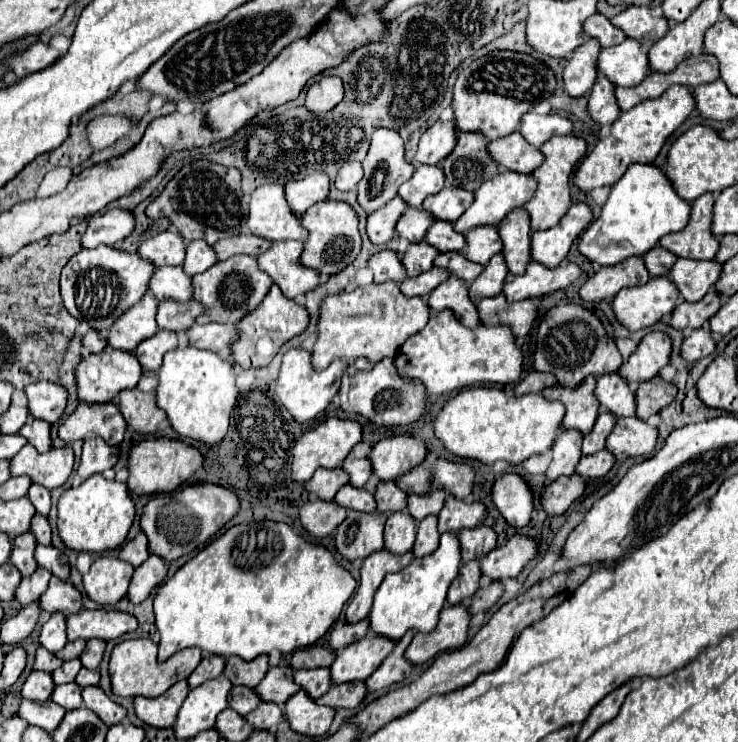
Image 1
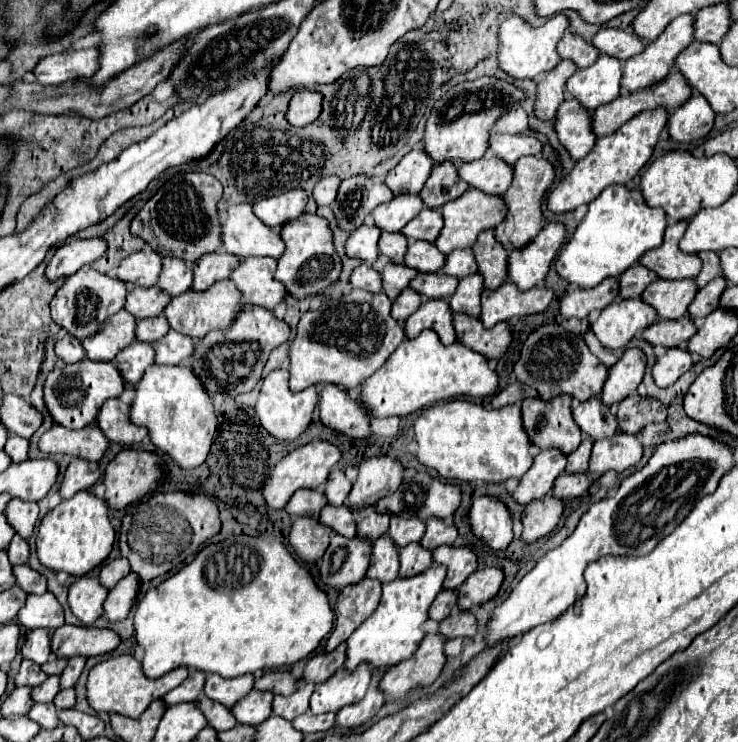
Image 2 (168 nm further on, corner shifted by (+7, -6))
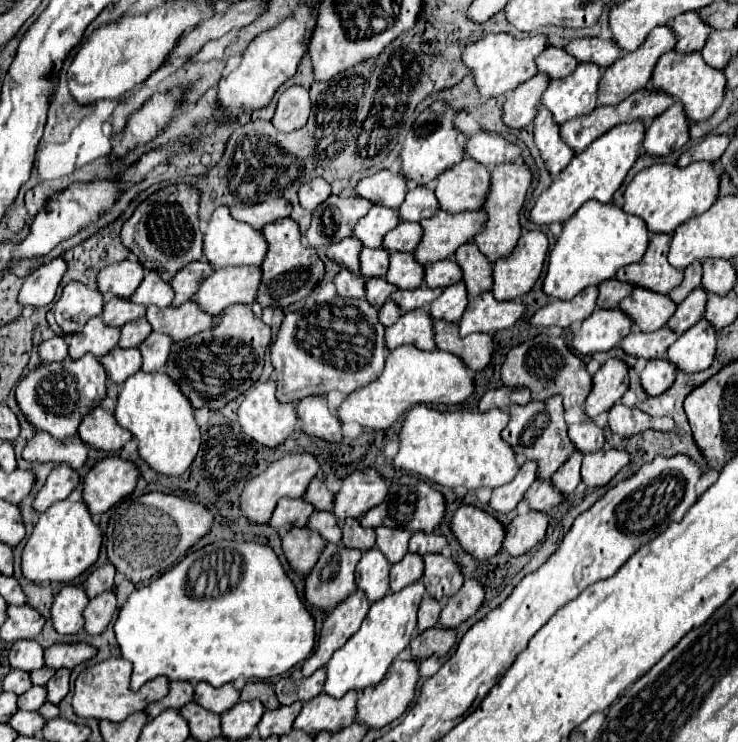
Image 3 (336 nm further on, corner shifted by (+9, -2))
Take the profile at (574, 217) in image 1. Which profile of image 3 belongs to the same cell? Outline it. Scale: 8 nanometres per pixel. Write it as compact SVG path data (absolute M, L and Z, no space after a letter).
M533 230L521 236L515 250L493 264L493 294L497 300L515 300L529 292L537 282L547 258L549 238L545 232Z

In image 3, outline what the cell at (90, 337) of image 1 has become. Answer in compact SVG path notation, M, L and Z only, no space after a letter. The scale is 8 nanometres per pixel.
M55 336L39 346L39 356L43 364L47 362L63 362L69 356L69 346L63 336Z

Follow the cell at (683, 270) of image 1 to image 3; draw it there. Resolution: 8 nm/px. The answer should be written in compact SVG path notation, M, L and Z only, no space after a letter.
M637 286L627 298L621 300L619 308L625 310L625 314L629 314L643 332L655 332L669 322L677 310L677 304L667 294Z

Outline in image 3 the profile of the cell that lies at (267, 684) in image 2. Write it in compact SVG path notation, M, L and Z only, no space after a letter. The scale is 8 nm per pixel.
M247 682L245 684L245 688L241 690L241 700L253 700L253 698L259 698L265 704L265 708L269 708L269 710L281 706L277 702L277 694L275 694L273 686L267 682Z

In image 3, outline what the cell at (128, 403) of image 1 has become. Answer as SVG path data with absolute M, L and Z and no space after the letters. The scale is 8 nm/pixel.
M101 406L93 408L81 422L77 434L85 438L91 448L99 450L121 450L125 442L131 438L129 430L121 428L111 410Z

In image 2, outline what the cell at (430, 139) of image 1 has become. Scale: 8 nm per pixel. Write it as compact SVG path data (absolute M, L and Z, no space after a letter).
M415 148L393 168L393 174L385 178L385 184L393 194L419 194L431 168L433 160L423 150Z

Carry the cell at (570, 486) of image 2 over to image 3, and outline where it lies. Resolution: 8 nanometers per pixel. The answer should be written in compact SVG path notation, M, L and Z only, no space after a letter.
M551 480L533 482L533 486L527 490L525 498L529 500L533 510L541 510L541 512L549 512L553 506L557 506L565 500L565 496L551 484Z

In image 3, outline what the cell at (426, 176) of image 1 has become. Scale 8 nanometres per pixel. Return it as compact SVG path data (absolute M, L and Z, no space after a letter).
M373 204L371 210L357 222L353 234L369 248L383 244L383 236L399 224L399 212L381 204Z

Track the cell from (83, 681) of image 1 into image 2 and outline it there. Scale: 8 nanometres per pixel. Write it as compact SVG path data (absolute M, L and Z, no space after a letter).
M69 688L69 690L61 690L55 700L53 700L55 708L57 710L63 710L63 708L73 708L75 706L75 690Z

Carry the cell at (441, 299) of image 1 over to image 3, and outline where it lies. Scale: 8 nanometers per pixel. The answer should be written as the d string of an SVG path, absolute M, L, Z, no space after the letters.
M423 308L401 314L401 318L387 328L385 344L389 350L401 344L413 344L421 350L435 350L437 346L435 346L435 330L431 314Z

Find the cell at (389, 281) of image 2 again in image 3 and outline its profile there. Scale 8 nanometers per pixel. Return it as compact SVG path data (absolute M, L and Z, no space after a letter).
M369 278L369 280L365 282L365 288L367 288L365 298L367 298L369 302L373 302L373 306L379 306L379 308L389 300L389 296L391 296L393 290L395 290L395 286L389 284L385 278Z

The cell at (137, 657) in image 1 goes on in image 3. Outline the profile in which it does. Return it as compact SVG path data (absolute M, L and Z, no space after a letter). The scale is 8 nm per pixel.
M109 658L85 668L75 680L75 694L73 694L73 710L81 718L97 718L97 720L111 720L121 722L127 716L145 710L149 702L161 700L169 690L169 678L157 676L141 686L137 692L131 690L131 672L133 664L125 658Z

